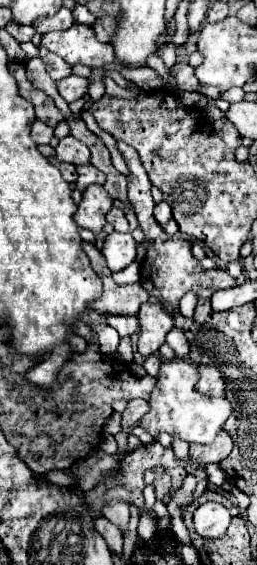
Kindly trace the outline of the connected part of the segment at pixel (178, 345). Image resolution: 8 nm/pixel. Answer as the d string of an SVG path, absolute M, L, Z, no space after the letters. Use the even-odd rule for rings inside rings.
M173 328L169 334L167 334L167 344L175 350L175 356L177 358L185 358L189 356L189 344L187 344L187 338L185 334L179 330L179 328Z

